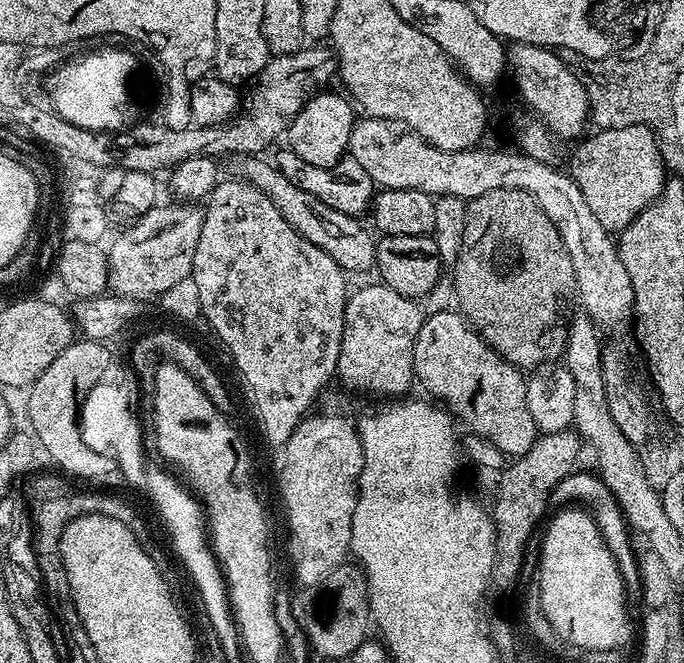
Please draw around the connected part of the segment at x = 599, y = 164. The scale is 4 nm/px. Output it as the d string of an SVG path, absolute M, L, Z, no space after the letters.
M644 124L605 128L593 133L575 145L577 148L568 160L566 171L578 182L578 190L582 190L582 198L586 198L598 222L606 226L609 234L619 234L660 196L666 179L664 156L655 132Z

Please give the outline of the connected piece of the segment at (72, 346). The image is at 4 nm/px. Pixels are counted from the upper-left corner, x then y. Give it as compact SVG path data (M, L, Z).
M73 339L66 350L62 350L62 354L58 354L58 358L54 358L54 362L50 362L50 366L46 366L46 370L42 370L42 374L38 374L36 381L26 389L27 427L36 432L39 441L46 446L52 464L77 481L89 480L87 483L92 486L100 486L103 480L112 480L118 476L116 460L111 455L94 451L83 441L79 421L85 393L105 379L104 371L112 360L108 347L107 343L99 340Z

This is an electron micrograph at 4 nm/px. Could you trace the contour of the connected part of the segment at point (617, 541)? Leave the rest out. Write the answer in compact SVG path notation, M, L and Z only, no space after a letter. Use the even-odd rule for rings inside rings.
M573 470L554 486L553 493L550 494L548 507L552 510L559 510L569 506L579 506L584 511L591 512L592 517L596 520L598 530L610 550L610 554L614 554L614 562L618 562L618 574L622 574L624 594L629 605L643 605L644 591L642 590L642 574L640 573L640 556L638 551L636 552L635 546L632 545L634 536L628 527L628 520L618 506L618 498L614 498L610 486L606 486L606 482L595 471L580 471Z

